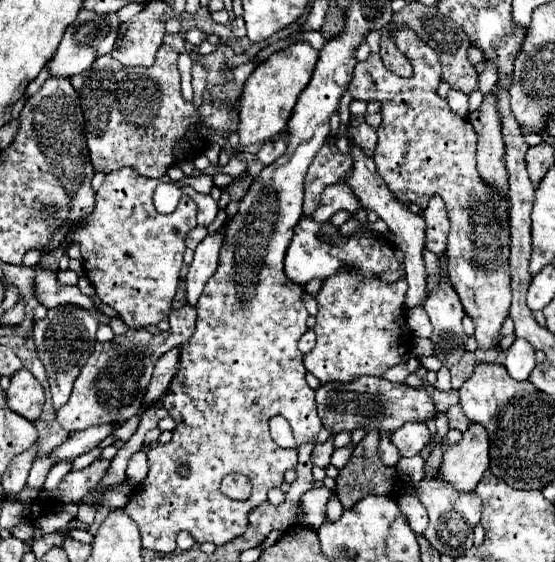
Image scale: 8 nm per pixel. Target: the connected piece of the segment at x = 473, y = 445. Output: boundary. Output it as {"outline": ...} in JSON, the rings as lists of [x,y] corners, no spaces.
{"outline":[[[470,424],[462,434],[462,440],[444,452],[440,470],[444,480],[454,484],[460,492],[472,492],[488,470],[488,448],[490,440],[486,428],[482,424]]]}

